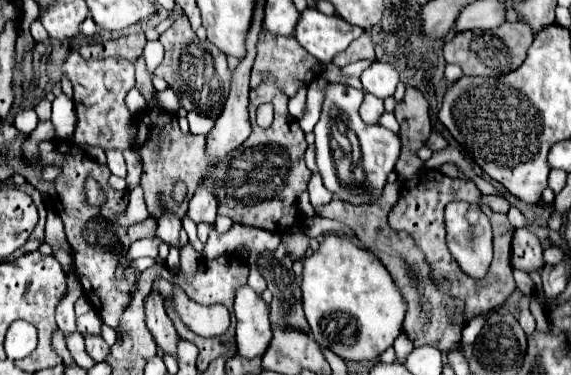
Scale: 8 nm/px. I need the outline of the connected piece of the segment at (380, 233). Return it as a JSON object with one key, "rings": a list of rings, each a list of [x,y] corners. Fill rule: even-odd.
{"rings":[[[387,183],[385,191],[383,191],[383,197],[379,199],[379,203],[355,207],[355,205],[349,205],[345,201],[331,199],[331,203],[315,207],[315,215],[329,217],[329,219],[335,219],[335,221],[341,221],[341,223],[349,225],[357,233],[359,241],[371,253],[375,253],[381,259],[381,263],[391,273],[397,289],[401,291],[401,295],[403,295],[403,299],[407,303],[407,313],[405,313],[403,329],[415,341],[415,347],[425,345],[425,343],[429,343],[429,345],[437,343],[437,347],[441,351],[449,351],[449,349],[453,349],[455,343],[461,341],[461,327],[449,325],[447,317],[449,317],[449,313],[459,313],[463,309],[463,305],[461,305],[459,299],[447,299],[447,297],[443,297],[435,289],[435,285],[433,285],[433,281],[429,277],[427,261],[425,261],[423,253],[415,247],[413,239],[407,233],[397,233],[397,231],[393,231],[389,227],[387,215],[391,211],[391,207],[395,205],[395,201],[399,199],[399,193],[401,193],[399,183]]]}

